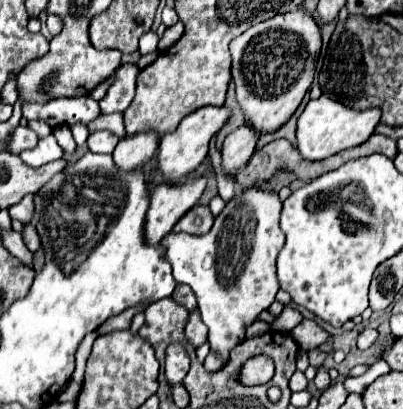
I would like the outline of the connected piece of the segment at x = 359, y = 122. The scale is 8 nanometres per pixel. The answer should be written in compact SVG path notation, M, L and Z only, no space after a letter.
M322 95L320 99L310 99L306 109L298 117L298 129L296 129L298 151L306 161L322 161L342 149L350 149L364 143L374 133L378 121L380 121L378 107L368 111L350 111L348 107L328 99L326 95Z

